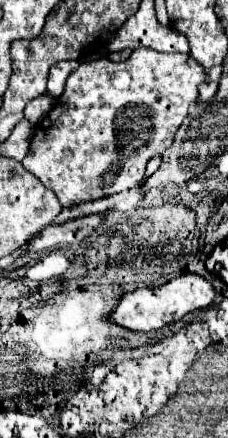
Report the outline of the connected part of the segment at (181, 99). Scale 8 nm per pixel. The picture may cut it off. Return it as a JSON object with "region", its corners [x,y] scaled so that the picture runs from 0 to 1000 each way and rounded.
{"region":[[[658,110],[588,114],[544,142],[491,142],[474,132],[360,142],[360,151],[307,169],[272,224],[254,224],[219,260],[158,283],[132,347],[96,374],[254,447],[272,470],[570,434],[623,416],[649,365],[711,352],[763,324],[763,301],[825,265],[833,237],[868,228],[868,196],[904,187],[904,174],[904,155],[833,123],[719,123]]]}

